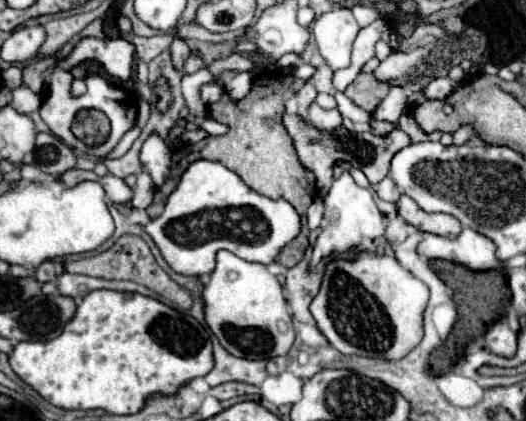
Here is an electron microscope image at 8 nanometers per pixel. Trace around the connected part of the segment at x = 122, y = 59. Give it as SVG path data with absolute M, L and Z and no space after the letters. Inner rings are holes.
M85 37L81 39L73 51L57 59L57 67L71 71L79 63L97 63L107 75L129 81L133 75L133 57L135 57L135 45L123 37L113 39L97 39L97 37Z

